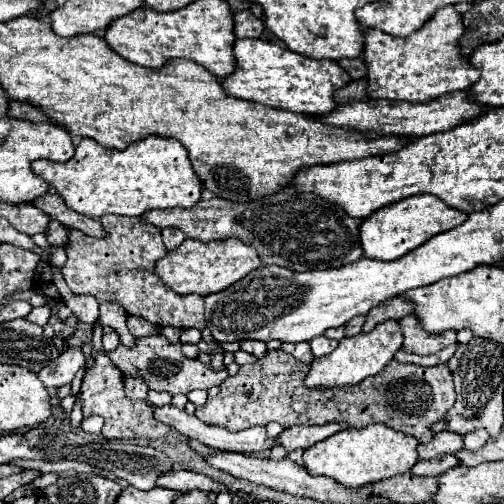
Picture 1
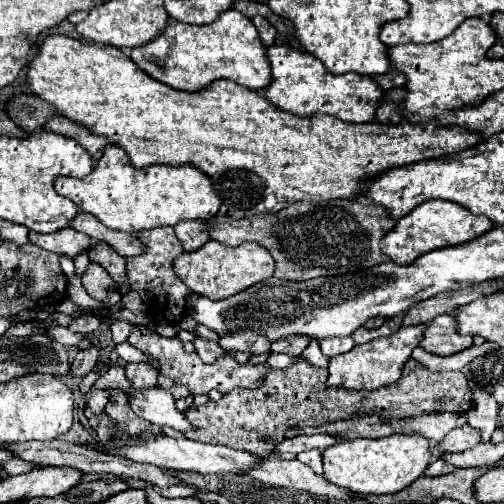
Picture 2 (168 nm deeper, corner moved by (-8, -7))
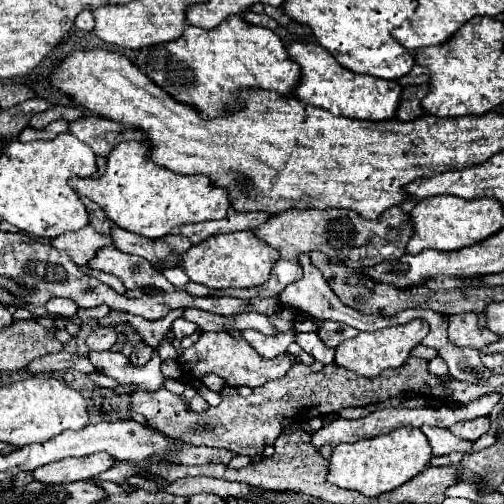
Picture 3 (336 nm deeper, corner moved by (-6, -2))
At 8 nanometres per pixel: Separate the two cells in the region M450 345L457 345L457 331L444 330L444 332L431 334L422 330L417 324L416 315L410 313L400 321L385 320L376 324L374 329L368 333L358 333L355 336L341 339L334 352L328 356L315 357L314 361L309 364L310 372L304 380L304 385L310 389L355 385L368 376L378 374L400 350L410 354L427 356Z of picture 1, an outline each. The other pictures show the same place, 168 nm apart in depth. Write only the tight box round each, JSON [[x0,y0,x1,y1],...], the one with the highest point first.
[[398,313,457,356],[304,320,403,389]]

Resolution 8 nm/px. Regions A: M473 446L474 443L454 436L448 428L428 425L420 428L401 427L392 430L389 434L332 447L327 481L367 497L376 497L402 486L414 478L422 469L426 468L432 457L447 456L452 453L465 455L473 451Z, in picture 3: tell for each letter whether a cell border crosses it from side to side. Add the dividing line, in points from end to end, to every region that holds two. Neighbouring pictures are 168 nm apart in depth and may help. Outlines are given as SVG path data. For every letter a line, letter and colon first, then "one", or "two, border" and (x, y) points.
A: two, border (420, 428), (427, 442), (433, 456)

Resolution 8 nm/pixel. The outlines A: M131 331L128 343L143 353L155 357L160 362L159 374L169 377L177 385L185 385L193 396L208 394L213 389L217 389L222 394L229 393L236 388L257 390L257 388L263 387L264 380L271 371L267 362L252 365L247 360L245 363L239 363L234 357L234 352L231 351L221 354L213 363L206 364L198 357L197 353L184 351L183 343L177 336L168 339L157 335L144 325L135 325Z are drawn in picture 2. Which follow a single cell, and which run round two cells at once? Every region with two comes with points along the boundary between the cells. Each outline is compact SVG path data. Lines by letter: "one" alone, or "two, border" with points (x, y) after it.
A: one

